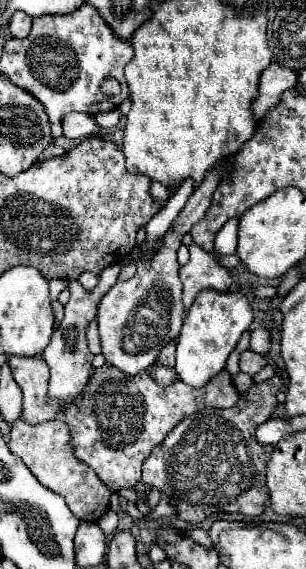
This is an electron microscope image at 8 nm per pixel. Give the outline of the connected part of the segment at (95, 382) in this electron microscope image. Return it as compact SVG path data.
M111 364L95 368L81 402L63 412L63 420L71 430L75 456L87 462L109 490L133 488L141 480L141 464L149 452L163 442L165 434L185 416L203 408L231 408L239 400L239 392L231 382L231 374L221 370L205 386L193 388L181 380L169 386L155 382L149 370L135 376L123 374Z

